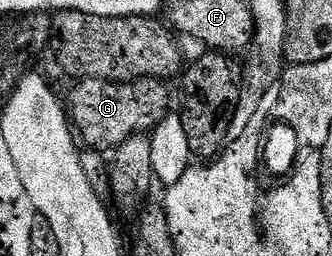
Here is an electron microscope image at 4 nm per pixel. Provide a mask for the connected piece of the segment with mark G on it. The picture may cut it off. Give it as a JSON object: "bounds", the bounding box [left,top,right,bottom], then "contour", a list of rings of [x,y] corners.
{"bounds":[67,79,171,149],"contour":[[[82,79],[76,86],[73,96],[67,99],[71,123],[93,149],[116,149],[131,137],[152,133],[171,114],[168,86],[159,79],[133,79],[129,83]]]}

